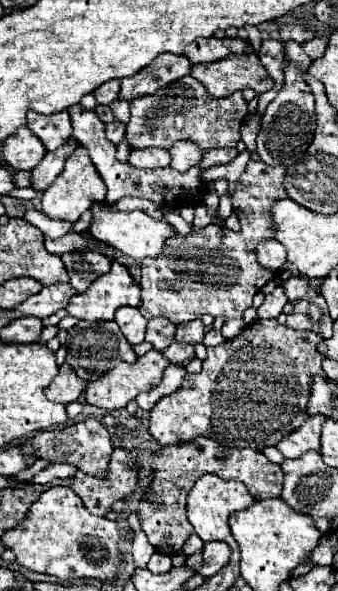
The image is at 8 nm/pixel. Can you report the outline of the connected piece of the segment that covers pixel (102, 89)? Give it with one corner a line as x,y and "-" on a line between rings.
108,80
104,82
102,86
98,86
94,90
94,96
96,96
96,102
98,104
112,104
116,98
118,98
118,90
120,90
120,80

